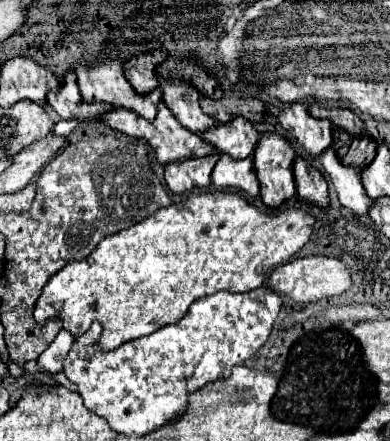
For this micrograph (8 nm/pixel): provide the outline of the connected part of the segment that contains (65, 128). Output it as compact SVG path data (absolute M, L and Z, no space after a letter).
M60 120L60 122L54 126L52 134L54 134L54 136L60 136L60 138L66 138L74 128L76 128L76 122L72 122L72 120Z

